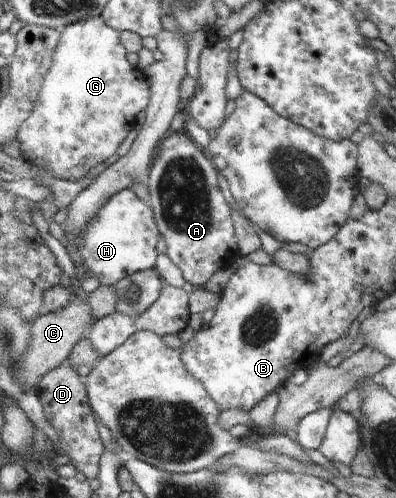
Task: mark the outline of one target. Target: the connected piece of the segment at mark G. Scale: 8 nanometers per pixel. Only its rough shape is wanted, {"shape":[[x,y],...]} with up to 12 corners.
{"shape":[[102,17],[61,29],[22,157],[72,182],[150,98]]}

